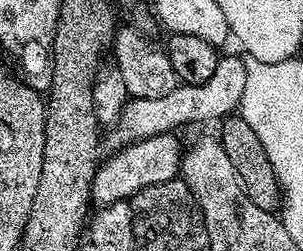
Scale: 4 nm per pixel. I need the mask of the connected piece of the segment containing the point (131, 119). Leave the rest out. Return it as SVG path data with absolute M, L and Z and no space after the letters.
M224 55L221 56L218 67L214 67L214 75L210 75L210 79L206 79L204 83L177 84L176 89L162 99L129 99L111 130L113 139L117 141L116 145L123 147L159 133L174 131L178 125L188 125L191 121L212 121L215 117L223 119L235 114L246 85L244 62L241 56L238 58Z

